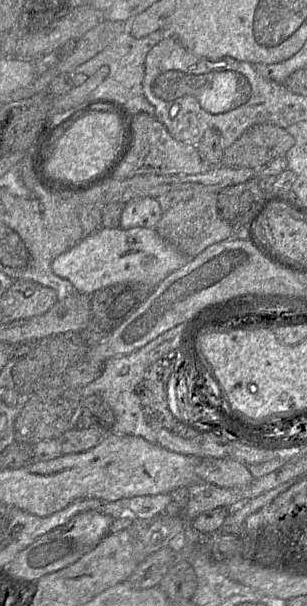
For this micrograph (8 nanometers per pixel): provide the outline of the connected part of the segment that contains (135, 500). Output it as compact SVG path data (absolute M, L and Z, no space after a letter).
M169 494L137 496L103 503L101 512L113 520L133 517L136 521L150 521L163 514L171 501Z

